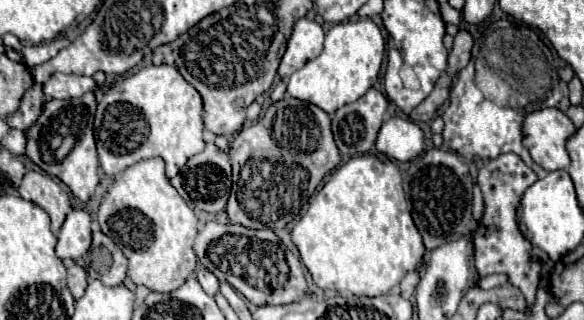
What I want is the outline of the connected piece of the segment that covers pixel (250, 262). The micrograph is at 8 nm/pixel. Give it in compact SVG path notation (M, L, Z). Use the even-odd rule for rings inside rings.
M216 220L206 222L194 240L194 252L198 260L218 278L226 280L234 290L244 294L252 304L288 304L306 296L304 274L290 274L290 266L284 258L280 238L270 230L252 230L240 224L220 224ZM290 282L290 292L288 292Z

